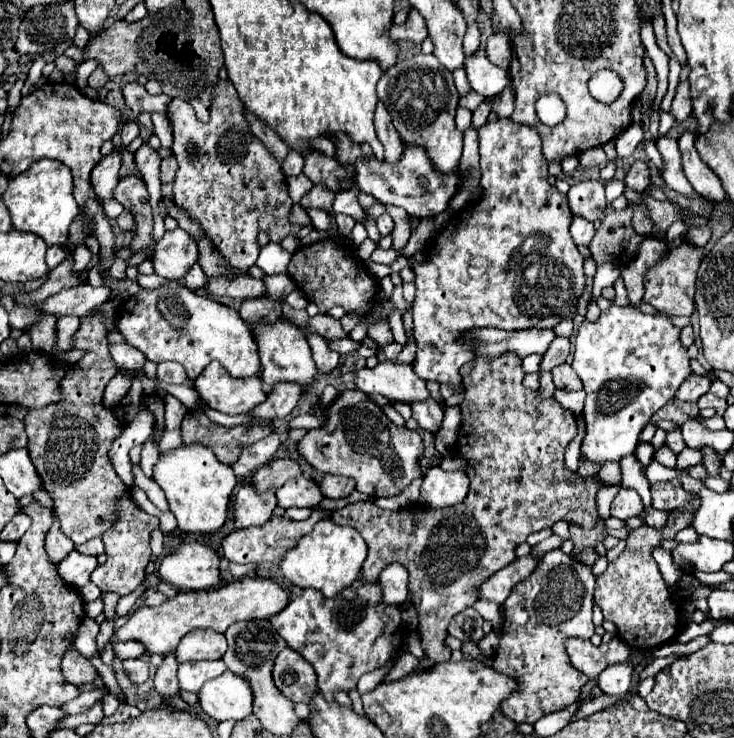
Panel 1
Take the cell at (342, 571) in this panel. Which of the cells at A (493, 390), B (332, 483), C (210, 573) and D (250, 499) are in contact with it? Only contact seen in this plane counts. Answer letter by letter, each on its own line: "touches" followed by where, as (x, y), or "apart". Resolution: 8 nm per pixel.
A: touches (362, 539)
B: apart
C: apart
D: apart

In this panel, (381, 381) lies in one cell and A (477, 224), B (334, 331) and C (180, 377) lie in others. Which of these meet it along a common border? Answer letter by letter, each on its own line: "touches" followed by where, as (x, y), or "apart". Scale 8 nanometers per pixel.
A: touches (418, 375)
B: apart
C: apart

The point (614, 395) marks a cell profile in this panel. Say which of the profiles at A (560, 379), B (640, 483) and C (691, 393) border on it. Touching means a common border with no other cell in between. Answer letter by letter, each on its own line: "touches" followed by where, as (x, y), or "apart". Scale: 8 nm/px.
A: touches (577, 375)
B: touches (625, 455)
C: touches (681, 383)

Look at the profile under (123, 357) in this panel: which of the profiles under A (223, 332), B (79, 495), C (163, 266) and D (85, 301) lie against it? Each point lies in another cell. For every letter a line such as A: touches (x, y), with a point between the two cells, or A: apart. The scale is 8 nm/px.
A: touches (137, 348)
B: touches (111, 357)
C: apart
D: apart

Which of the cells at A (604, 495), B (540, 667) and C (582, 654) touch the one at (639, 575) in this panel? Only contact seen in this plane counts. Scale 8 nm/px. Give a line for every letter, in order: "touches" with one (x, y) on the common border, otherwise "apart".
A: apart
B: touches (594, 590)
C: touches (622, 640)

